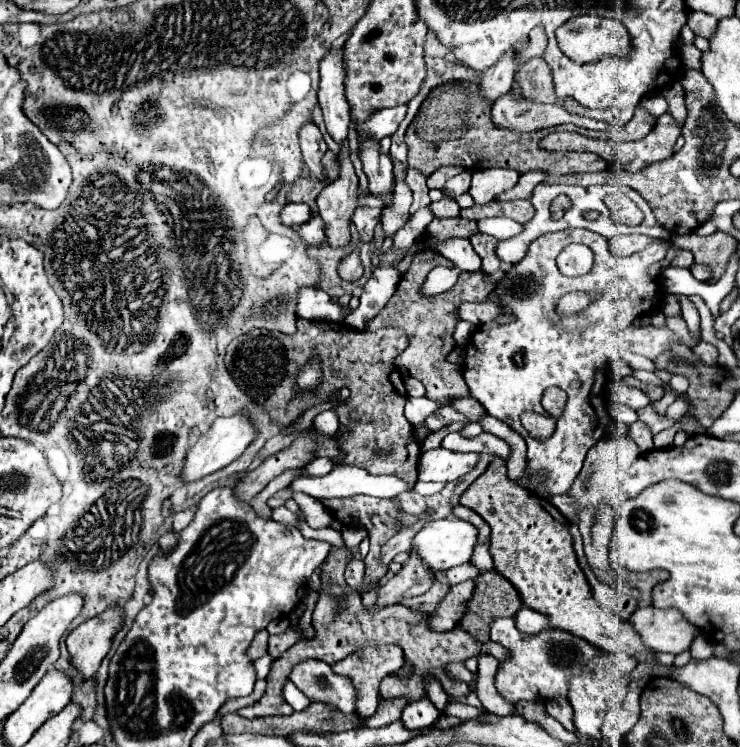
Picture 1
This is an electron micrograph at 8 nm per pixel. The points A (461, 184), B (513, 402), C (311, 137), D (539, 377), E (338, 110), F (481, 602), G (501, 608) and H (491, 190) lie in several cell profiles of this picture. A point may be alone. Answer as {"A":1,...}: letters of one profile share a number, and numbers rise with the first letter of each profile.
{"A":1,"B":2,"C":3,"D":2,"E":4,"F":5,"G":5,"H":6}

